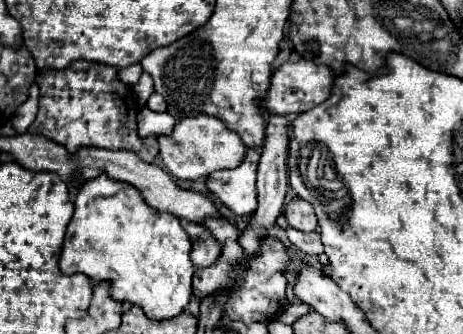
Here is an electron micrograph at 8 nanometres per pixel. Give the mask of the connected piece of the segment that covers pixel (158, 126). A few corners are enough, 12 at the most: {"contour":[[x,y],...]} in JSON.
{"contour":[[139,112],[139,134],[169,134],[175,118],[167,112]]}

